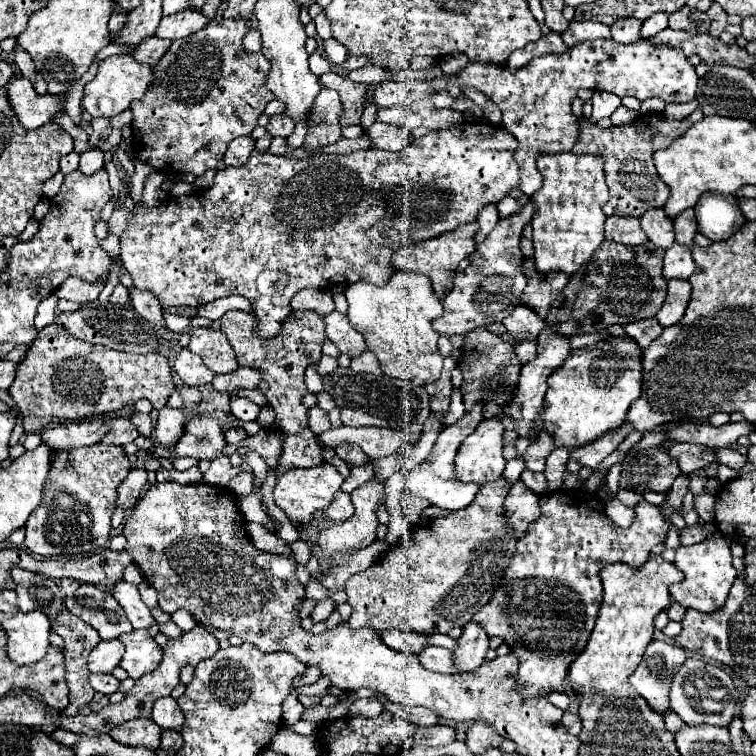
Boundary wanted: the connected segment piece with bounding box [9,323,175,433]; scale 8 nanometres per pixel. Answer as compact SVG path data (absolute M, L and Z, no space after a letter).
M47 325L43 327L35 341L29 345L27 353L17 365L17 375L13 385L9 387L11 399L17 403L17 407L23 413L23 427L25 431L33 433L35 429L43 429L47 423L53 419L83 419L83 417L95 417L101 413L111 413L119 411L137 399L145 397L151 401L151 405L159 411L165 407L167 397L175 391L173 379L171 379L171 369L169 363L163 355L159 353L147 353L147 355L133 355L133 353L123 353L115 351L103 345L93 345L77 339L71 335L63 325Z

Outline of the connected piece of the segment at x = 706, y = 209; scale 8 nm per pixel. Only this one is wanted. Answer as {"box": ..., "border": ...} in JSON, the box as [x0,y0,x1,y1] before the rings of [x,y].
{"box":[695,193,747,241],"border":[[[717,193],[701,195],[695,205],[695,217],[699,233],[709,237],[711,241],[729,239],[747,221],[739,209],[737,197]]]}

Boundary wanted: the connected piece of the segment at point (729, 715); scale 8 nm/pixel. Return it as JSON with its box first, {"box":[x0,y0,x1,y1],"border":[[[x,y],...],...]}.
{"box":[669,657,739,725],"border":[[[689,657],[673,677],[669,699],[671,699],[671,711],[675,711],[681,719],[685,719],[687,725],[701,725],[701,723],[729,725],[731,719],[735,717],[739,689],[735,687],[735,681],[729,675],[729,671],[703,659]]]}

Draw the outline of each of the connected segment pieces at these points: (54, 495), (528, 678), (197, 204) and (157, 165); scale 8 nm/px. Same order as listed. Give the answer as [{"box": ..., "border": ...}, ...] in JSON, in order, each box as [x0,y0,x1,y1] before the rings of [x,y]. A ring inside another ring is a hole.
[{"box":[25,445,129,557],"border":[[[115,445],[55,451],[43,489],[43,501],[25,523],[25,547],[41,557],[101,551],[111,535],[111,515],[115,511],[117,487],[127,477],[129,469],[129,457]]]},{"box":[473,487,669,699],"border":[[[577,487],[541,495],[541,517],[533,521],[527,527],[527,533],[519,539],[513,563],[507,567],[503,581],[497,587],[491,601],[473,615],[473,621],[479,623],[489,637],[493,635],[501,637],[509,645],[509,649],[517,655],[519,659],[517,691],[523,699],[549,697],[553,691],[565,693],[563,683],[565,677],[569,675],[569,667],[575,661],[575,657],[579,657],[581,651],[585,649],[603,599],[599,571],[608,564],[621,561],[631,567],[641,567],[648,560],[651,549],[665,541],[667,531],[669,527],[659,507],[647,501],[641,501],[635,507],[632,526],[624,529],[611,525],[609,517],[605,515],[603,503],[595,493]]]},{"box":[107,119,519,339],"border":[[[475,119],[475,121],[463,121],[461,125],[455,125],[451,129],[431,131],[425,137],[411,141],[403,151],[397,151],[397,153],[373,147],[373,149],[355,151],[349,155],[321,153],[321,155],[309,155],[303,159],[295,159],[295,157],[277,157],[271,153],[253,151],[243,167],[225,167],[225,169],[217,171],[215,183],[211,189],[193,191],[183,197],[167,197],[159,207],[145,207],[145,205],[139,205],[135,209],[117,207],[111,215],[111,219],[107,221],[107,229],[109,229],[109,233],[117,235],[121,241],[121,261],[123,261],[125,269],[131,273],[135,287],[151,291],[159,299],[163,309],[169,309],[169,307],[193,307],[195,309],[195,307],[211,303],[219,297],[239,293],[251,301],[251,305],[255,309],[255,317],[259,321],[259,335],[263,339],[267,339],[267,337],[273,337],[277,333],[277,329],[281,329],[281,323],[291,313],[291,299],[297,291],[307,289],[307,287],[325,289],[325,287],[341,285],[341,283],[349,285],[349,283],[357,283],[357,281],[367,281],[367,283],[381,287],[391,277],[391,257],[395,251],[403,249],[407,243],[433,239],[437,235],[457,229],[459,225],[473,223],[485,205],[499,203],[503,197],[509,195],[511,189],[519,189],[519,165],[513,159],[515,149],[517,149],[517,139],[507,129],[503,129],[501,125],[495,127],[485,119]]]},{"box":[131,17,273,177],"border":[[[215,17],[201,31],[171,43],[169,51],[153,69],[155,81],[139,101],[131,103],[131,149],[135,159],[151,165],[163,175],[193,173],[195,177],[201,177],[207,169],[215,169],[217,163],[223,161],[227,143],[231,139],[251,135],[251,131],[257,127],[257,117],[265,111],[265,105],[273,99],[273,93],[265,87],[265,71],[269,71],[265,57],[261,53],[249,53],[241,45],[247,31],[249,27],[245,19]]]}]

